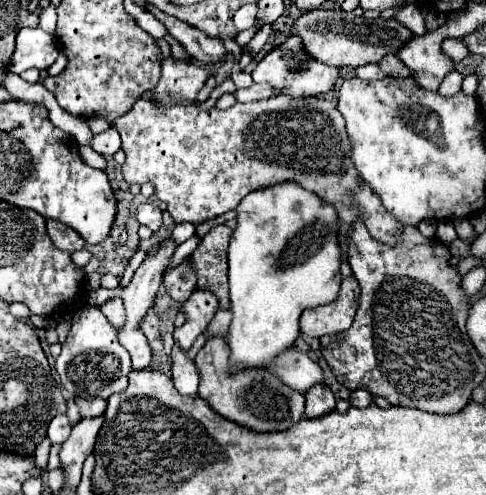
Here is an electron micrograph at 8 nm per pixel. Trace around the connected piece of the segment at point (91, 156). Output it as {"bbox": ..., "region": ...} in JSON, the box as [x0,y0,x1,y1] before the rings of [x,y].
{"bbox":[79,147,105,169],"region":[[[81,147],[79,153],[81,153],[81,159],[83,159],[87,165],[97,167],[97,169],[103,169],[103,167],[105,167],[105,157],[99,155],[99,153],[95,153],[93,149],[89,149],[89,147]]]}

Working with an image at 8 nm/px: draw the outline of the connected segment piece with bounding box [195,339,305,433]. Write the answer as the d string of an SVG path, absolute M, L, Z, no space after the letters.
M209 339L203 349L195 357L195 365L199 369L199 397L209 403L209 407L233 423L253 429L257 433L273 433L287 431L295 423L303 419L305 397L297 391L289 389L277 375L269 371L245 369L239 375L229 373L229 347L225 339Z

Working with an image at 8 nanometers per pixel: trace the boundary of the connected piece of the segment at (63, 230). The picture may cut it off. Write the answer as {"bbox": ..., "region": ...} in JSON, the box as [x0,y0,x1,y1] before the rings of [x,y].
{"bbox":[47,219,85,253],"region":[[[49,219],[47,221],[47,233],[49,233],[53,245],[57,249],[61,249],[61,251],[69,251],[71,253],[71,251],[77,251],[77,249],[85,247],[83,237],[77,231],[73,231],[71,227],[63,225],[63,223],[57,223],[57,221]]]}

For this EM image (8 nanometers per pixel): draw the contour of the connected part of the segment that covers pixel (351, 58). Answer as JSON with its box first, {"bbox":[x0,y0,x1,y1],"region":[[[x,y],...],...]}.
{"bbox":[293,9,415,67],"region":[[[315,9],[299,17],[293,25],[293,33],[303,39],[303,45],[311,57],[333,67],[359,67],[367,63],[379,63],[385,55],[397,55],[399,49],[409,43],[415,33],[395,19],[363,19],[355,13]]]}

